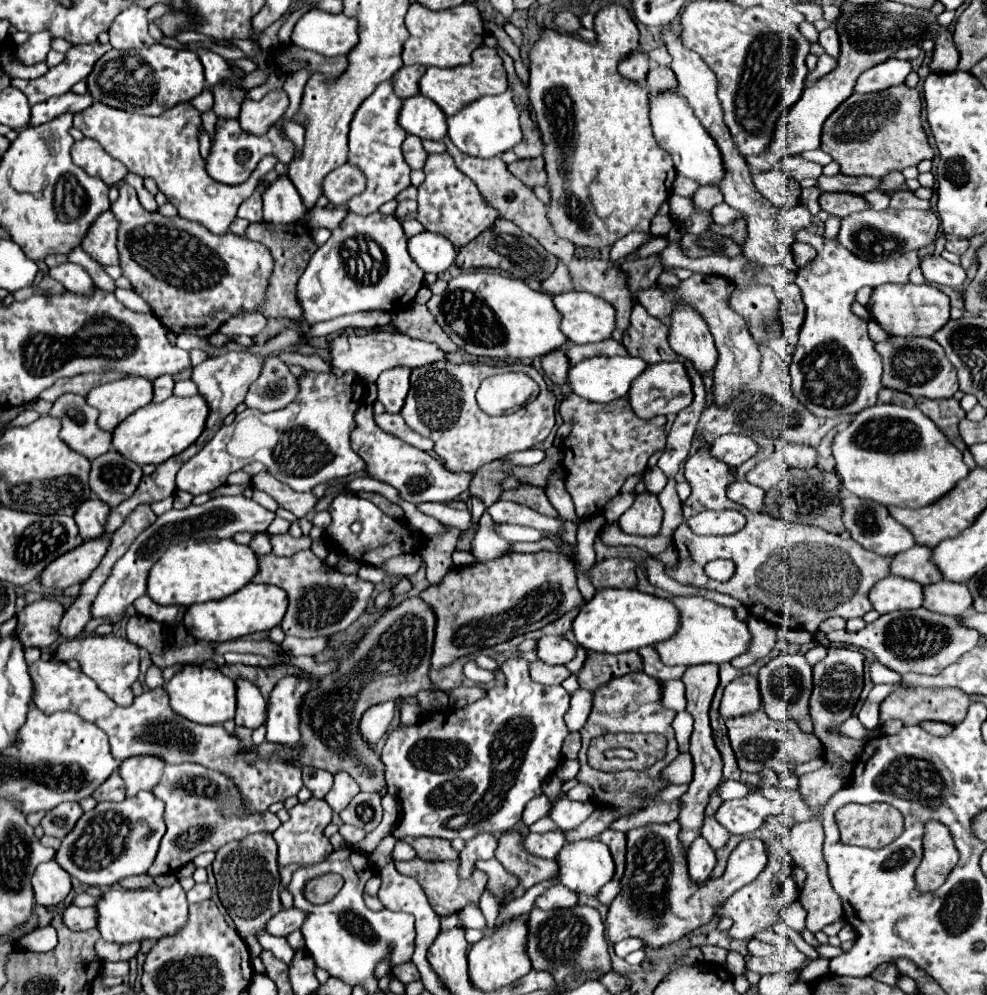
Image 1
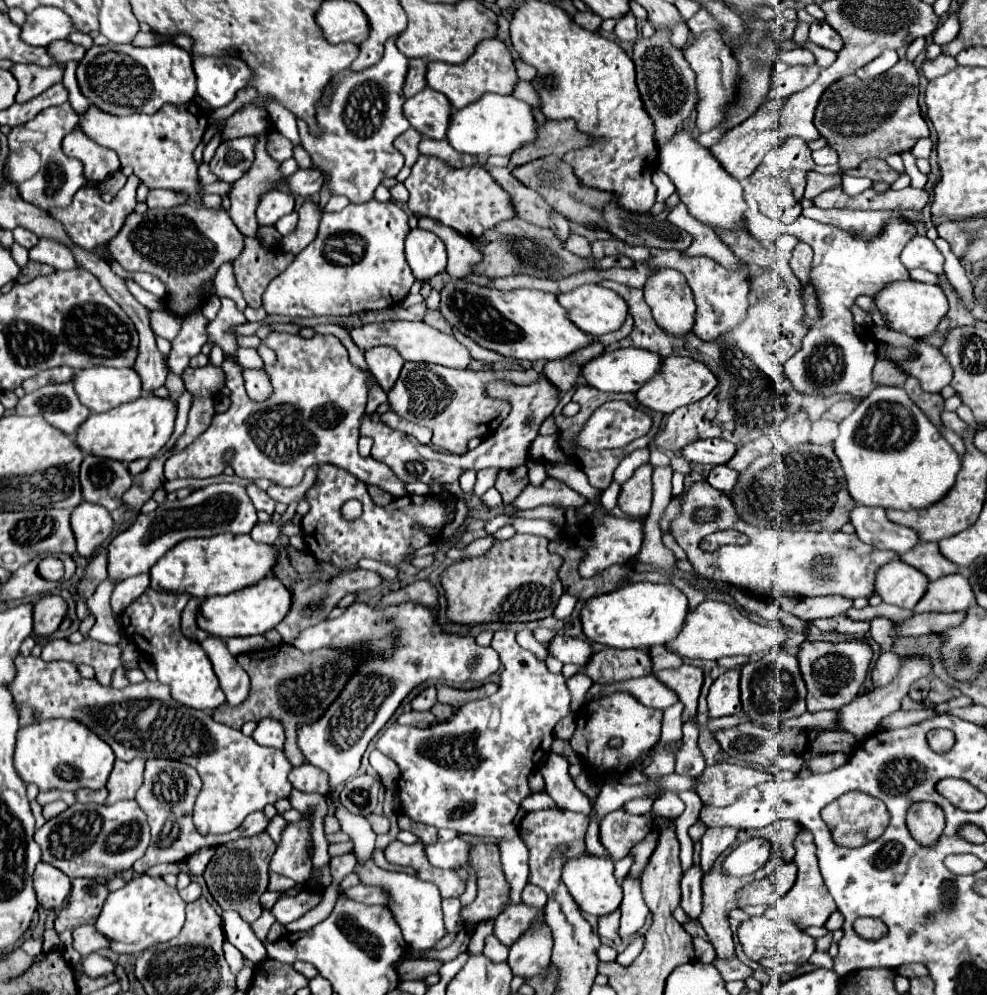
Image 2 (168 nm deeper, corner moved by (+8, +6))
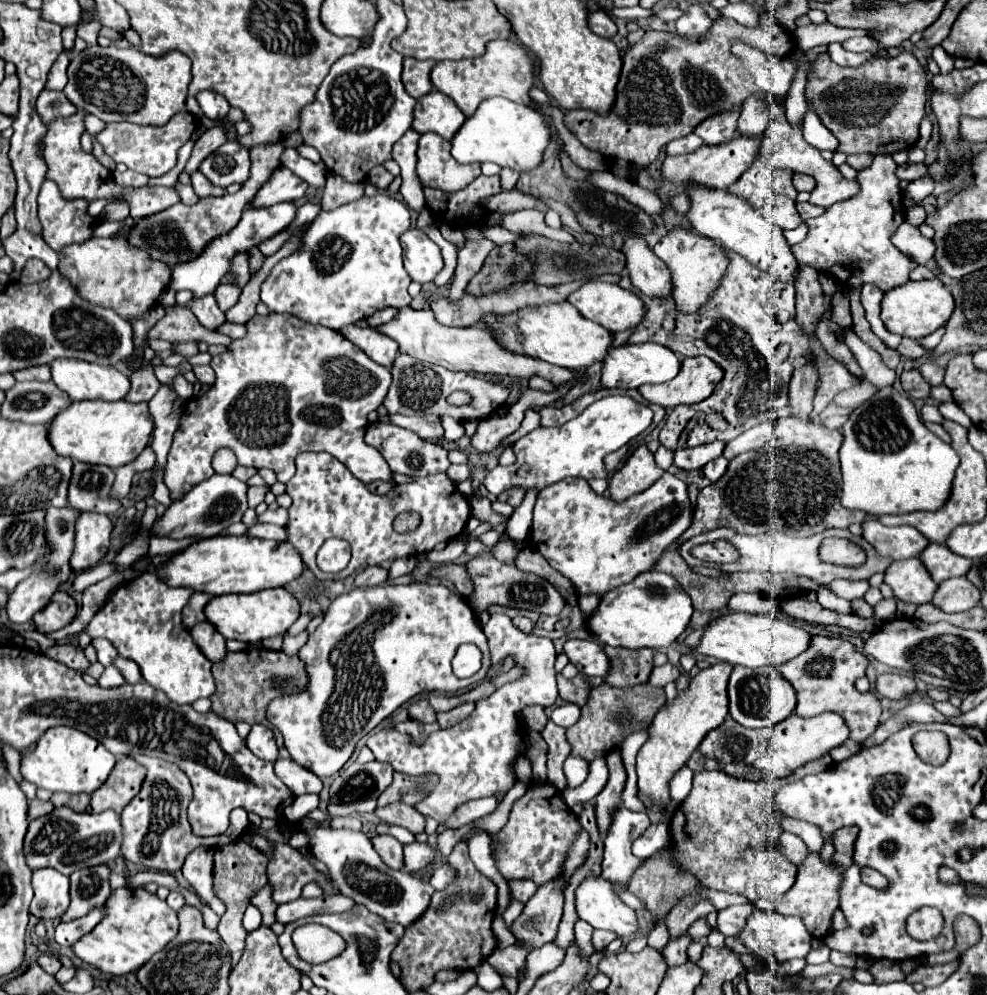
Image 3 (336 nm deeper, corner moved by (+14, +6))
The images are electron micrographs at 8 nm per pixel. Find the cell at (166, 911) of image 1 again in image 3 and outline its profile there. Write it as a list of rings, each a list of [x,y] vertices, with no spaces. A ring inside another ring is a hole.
[[[118,888],[106,902],[106,918],[84,938],[74,942],[72,952],[88,966],[98,968],[104,974],[126,976],[138,972],[154,954],[166,948],[166,944],[178,934],[178,916],[156,894],[138,888]]]

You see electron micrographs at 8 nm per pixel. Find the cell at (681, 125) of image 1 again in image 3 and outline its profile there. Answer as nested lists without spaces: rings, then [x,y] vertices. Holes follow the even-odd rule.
[[[686,184],[686,192],[692,200],[692,208],[686,214],[688,224],[702,236],[708,236],[720,242],[724,248],[740,254],[748,264],[770,274],[772,282],[794,282],[800,270],[798,260],[794,258],[790,244],[786,242],[782,230],[770,222],[766,226],[764,216],[754,210],[748,202],[740,200],[726,190],[706,190],[704,186]]]

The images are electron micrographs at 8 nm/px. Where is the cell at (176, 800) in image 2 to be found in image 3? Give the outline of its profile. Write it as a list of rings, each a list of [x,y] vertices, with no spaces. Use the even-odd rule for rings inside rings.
[[[130,754],[138,764],[144,764],[148,768],[146,780],[142,784],[140,794],[122,810],[120,822],[122,822],[122,856],[128,862],[142,864],[146,868],[154,870],[166,870],[166,872],[176,872],[182,868],[184,858],[198,846],[204,848],[222,848],[228,842],[238,840],[250,826],[248,814],[242,808],[234,810],[234,824],[222,834],[222,836],[210,836],[210,838],[200,838],[192,834],[190,822],[186,818],[186,808],[192,800],[192,784],[188,776],[172,762],[166,762],[162,758],[152,758],[144,754]]]

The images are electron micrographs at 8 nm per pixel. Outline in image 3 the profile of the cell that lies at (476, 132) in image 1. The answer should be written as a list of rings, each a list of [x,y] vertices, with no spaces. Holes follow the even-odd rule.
[[[488,98],[472,118],[464,122],[452,138],[452,156],[462,162],[494,162],[500,168],[528,172],[540,166],[542,154],[550,142],[550,126],[534,108],[510,102],[506,98]]]

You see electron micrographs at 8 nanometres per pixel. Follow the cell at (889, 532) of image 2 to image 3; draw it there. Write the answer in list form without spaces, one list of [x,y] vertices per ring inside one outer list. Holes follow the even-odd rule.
[[[866,520],[862,522],[862,528],[864,538],[876,548],[876,552],[892,560],[906,560],[920,556],[922,550],[930,544],[930,540],[912,526],[888,528],[882,526],[878,520]]]

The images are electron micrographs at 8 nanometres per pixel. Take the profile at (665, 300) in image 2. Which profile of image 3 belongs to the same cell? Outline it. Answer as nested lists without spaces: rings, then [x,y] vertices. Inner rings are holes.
[[[640,236],[624,238],[622,252],[626,256],[626,268],[630,272],[630,280],[638,290],[654,298],[664,298],[672,294],[674,286],[672,286],[670,270],[652,252],[652,248],[644,238]]]

